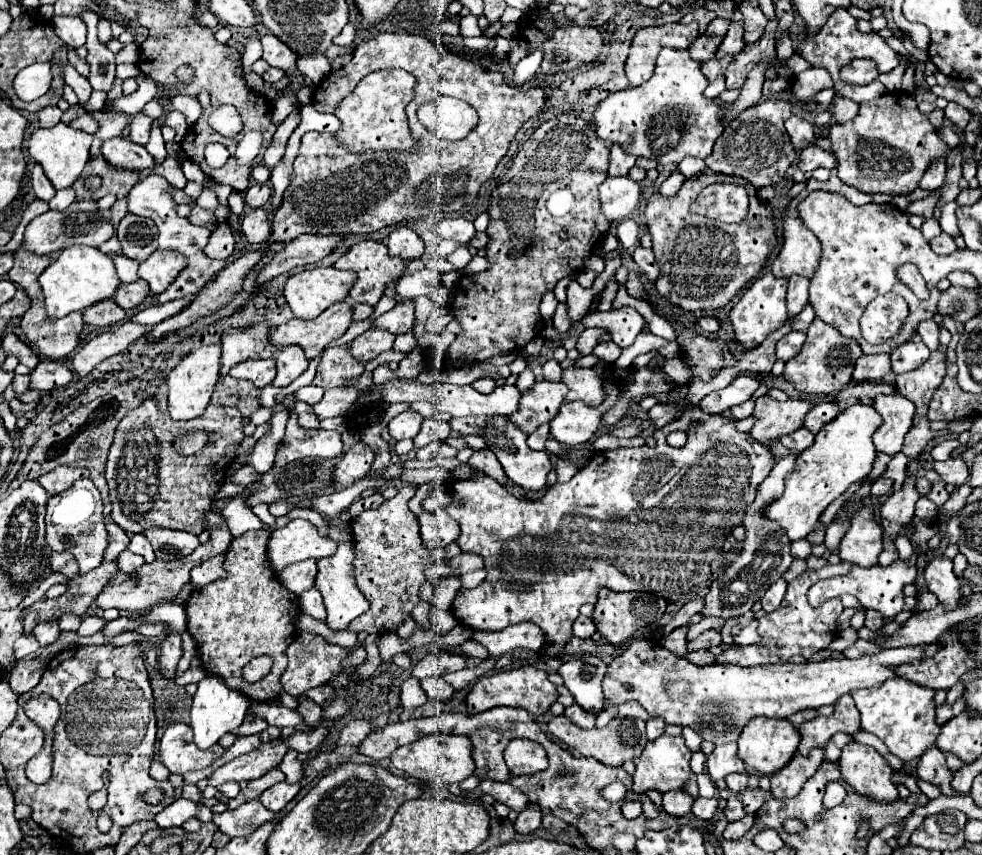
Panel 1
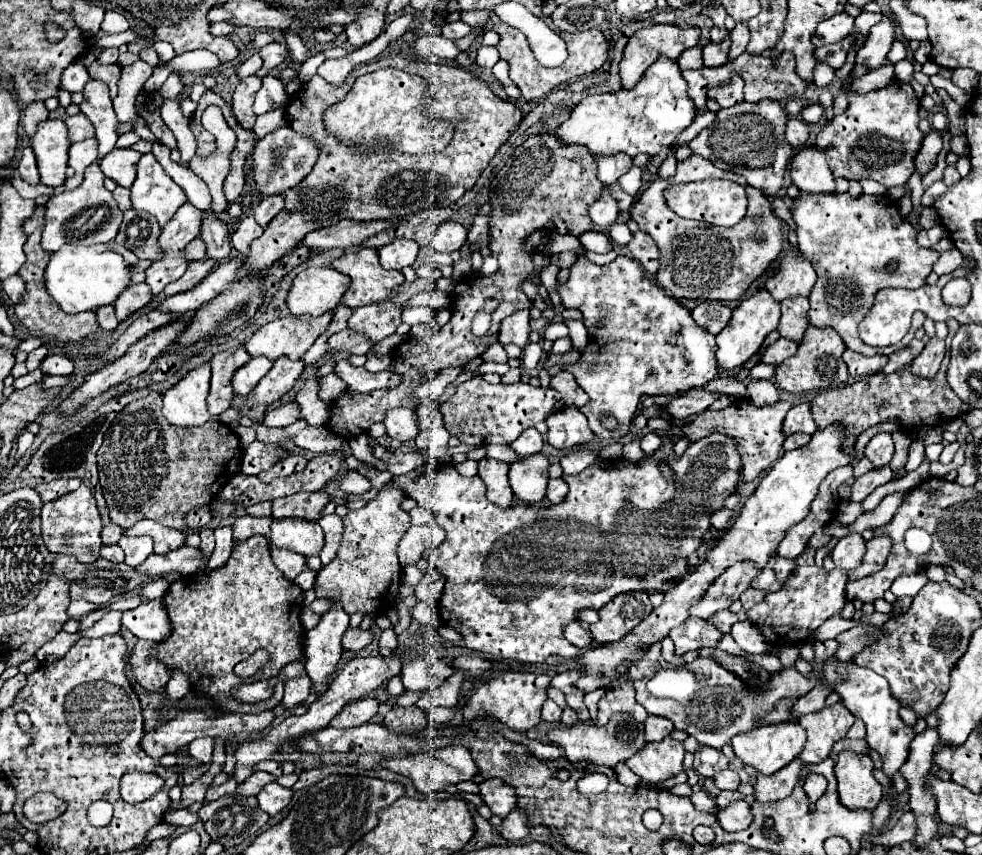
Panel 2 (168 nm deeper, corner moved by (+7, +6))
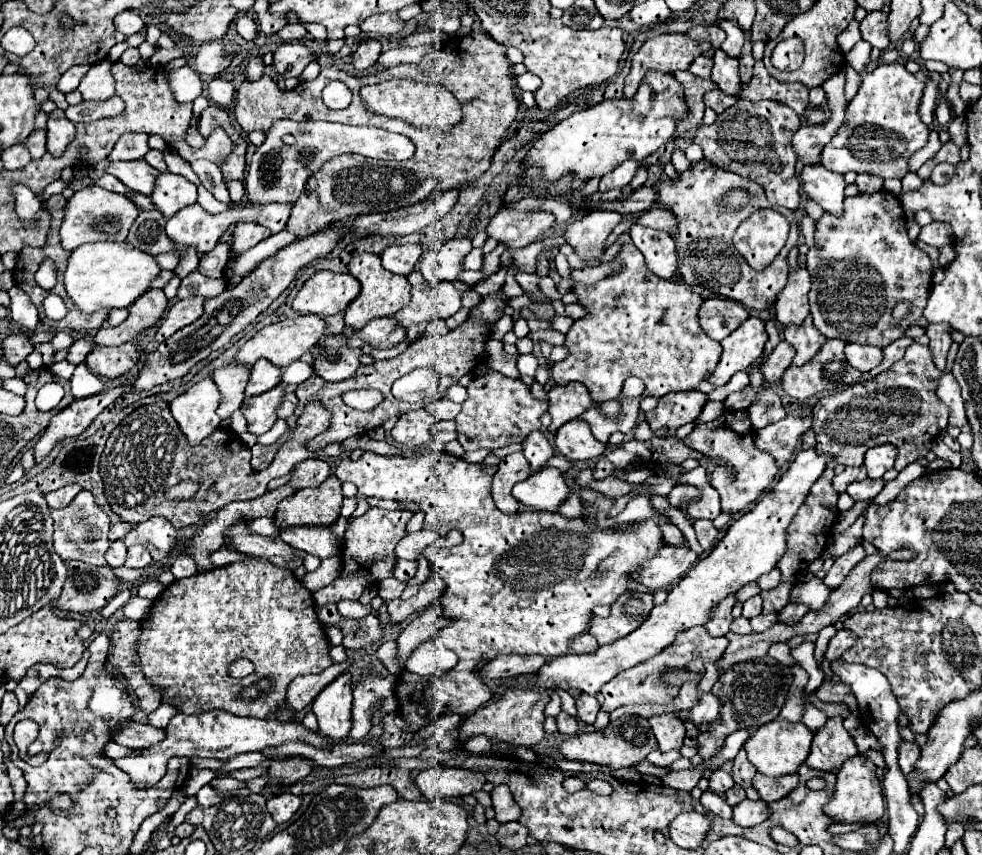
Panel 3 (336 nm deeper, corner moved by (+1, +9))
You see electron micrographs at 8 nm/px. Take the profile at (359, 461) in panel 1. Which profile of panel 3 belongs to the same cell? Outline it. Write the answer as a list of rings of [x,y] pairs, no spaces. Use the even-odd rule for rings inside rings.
[[[305,459],[295,465],[295,475],[289,481],[295,489],[317,487],[331,475],[331,467],[323,459]]]

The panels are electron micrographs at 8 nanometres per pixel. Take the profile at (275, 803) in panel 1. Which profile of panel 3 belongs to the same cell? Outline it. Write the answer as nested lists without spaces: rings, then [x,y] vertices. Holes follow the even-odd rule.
[[[283,793],[267,801],[267,809],[277,823],[287,823],[295,815],[299,805],[301,805],[301,797],[293,793]]]

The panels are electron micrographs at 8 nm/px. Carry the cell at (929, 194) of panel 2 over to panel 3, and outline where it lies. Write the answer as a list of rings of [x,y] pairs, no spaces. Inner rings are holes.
[[[939,163],[939,165],[933,169],[933,173],[931,173],[931,183],[943,185],[943,183],[947,183],[953,175],[955,175],[955,165],[951,165],[951,163]]]

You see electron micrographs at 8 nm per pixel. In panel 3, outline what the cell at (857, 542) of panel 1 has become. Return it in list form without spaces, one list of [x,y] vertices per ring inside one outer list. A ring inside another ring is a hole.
[[[857,545],[857,547],[851,549],[849,553],[841,555],[839,559],[835,559],[833,567],[827,571],[823,583],[829,585],[829,589],[837,589],[837,587],[841,585],[841,581],[849,575],[849,571],[851,571],[863,557],[865,557],[865,551],[863,551],[861,545]]]

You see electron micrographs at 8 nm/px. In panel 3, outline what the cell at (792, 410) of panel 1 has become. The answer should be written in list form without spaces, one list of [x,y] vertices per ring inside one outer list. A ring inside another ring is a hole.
[[[729,411],[717,417],[711,423],[695,425],[691,435],[685,439],[685,443],[697,451],[701,451],[707,457],[719,457],[729,461],[730,466],[717,466],[711,474],[710,484],[721,495],[721,511],[735,515],[743,511],[749,503],[753,503],[763,491],[771,487],[771,483],[777,477],[775,459],[763,451],[759,451],[753,443],[753,427],[749,417],[741,419],[741,411]],[[731,468],[737,469],[737,475],[733,477]]]

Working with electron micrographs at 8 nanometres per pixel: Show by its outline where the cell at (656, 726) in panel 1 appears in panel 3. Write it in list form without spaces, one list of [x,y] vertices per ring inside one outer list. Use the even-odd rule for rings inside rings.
[[[673,713],[653,715],[653,717],[649,717],[649,725],[659,743],[659,751],[671,751],[671,749],[683,747],[685,725],[677,715],[673,715]]]

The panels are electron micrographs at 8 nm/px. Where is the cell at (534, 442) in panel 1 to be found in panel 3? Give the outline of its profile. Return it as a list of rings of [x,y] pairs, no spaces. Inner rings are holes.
[[[535,431],[523,441],[523,455],[529,461],[531,471],[535,473],[547,465],[547,461],[555,455],[555,449],[541,431]]]

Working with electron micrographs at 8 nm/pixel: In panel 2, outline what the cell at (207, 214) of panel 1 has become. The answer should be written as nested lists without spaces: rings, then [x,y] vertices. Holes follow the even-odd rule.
[[[203,212],[203,224],[201,224],[199,238],[207,244],[207,256],[205,258],[223,260],[229,256],[231,244],[229,244],[227,226],[213,212]]]

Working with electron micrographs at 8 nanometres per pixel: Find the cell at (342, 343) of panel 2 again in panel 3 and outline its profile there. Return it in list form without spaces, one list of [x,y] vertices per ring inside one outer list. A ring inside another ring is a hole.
[[[387,317],[369,321],[361,331],[355,331],[353,335],[371,343],[375,349],[389,349],[407,339],[407,329],[403,325],[397,325],[397,319]]]

